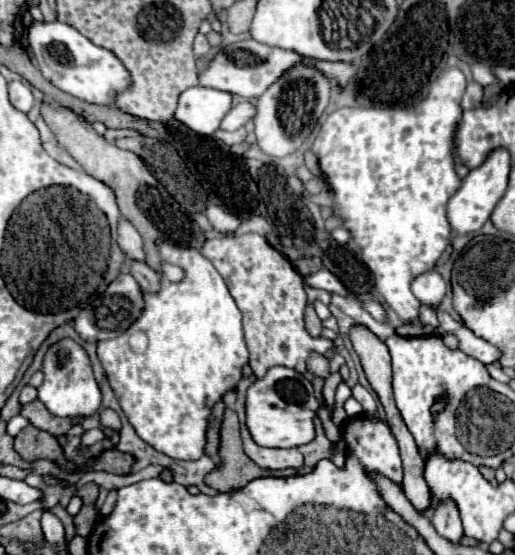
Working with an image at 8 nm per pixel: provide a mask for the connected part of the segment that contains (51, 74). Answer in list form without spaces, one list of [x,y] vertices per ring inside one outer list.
[[[33,22],[29,28],[29,46],[35,54],[41,74],[59,90],[99,106],[115,104],[115,98],[131,86],[131,76],[123,62],[101,46],[95,46],[89,38],[77,32],[73,26],[55,22]]]

